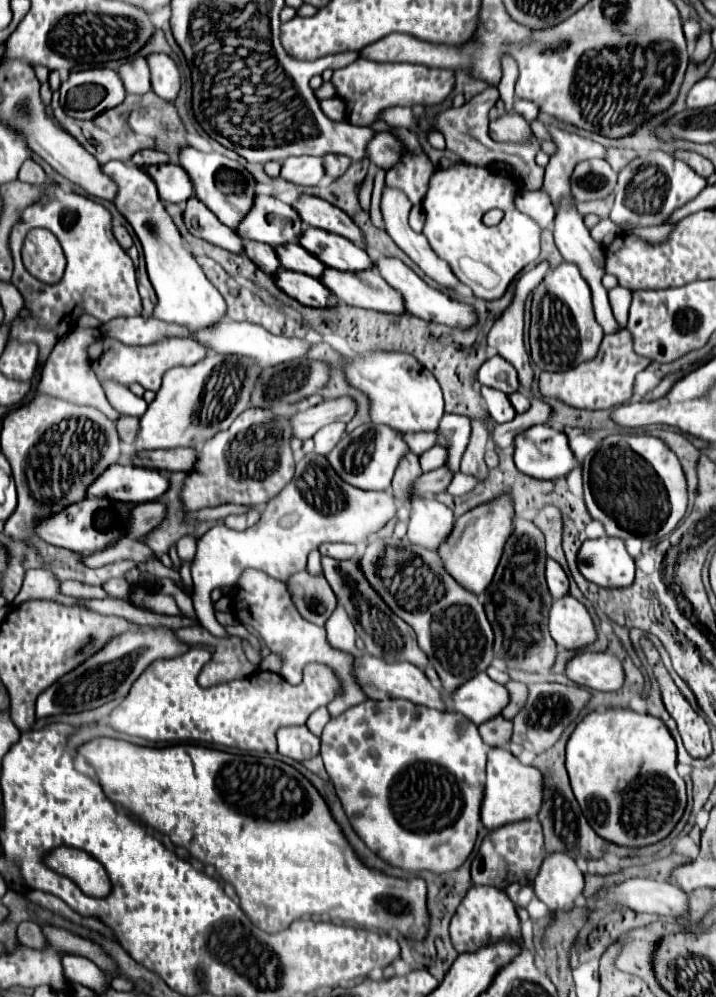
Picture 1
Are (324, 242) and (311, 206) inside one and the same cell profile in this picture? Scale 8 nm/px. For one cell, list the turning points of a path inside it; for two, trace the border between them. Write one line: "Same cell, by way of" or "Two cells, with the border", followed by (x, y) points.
Two cells, with the border (305, 227), (311, 226), (312, 228), (322, 229), (324, 232), (335, 233), (335, 235), (352, 241), (355, 245), (364, 247)

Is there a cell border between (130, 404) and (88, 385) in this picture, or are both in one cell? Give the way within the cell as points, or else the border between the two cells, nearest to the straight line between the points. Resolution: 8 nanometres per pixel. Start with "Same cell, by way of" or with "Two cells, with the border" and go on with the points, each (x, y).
Two cells, with the border (100, 380), (101, 387), (111, 407), (120, 414)

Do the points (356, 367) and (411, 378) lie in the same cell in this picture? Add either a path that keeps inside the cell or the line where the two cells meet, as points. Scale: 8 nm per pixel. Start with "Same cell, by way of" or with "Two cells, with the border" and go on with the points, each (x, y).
Same cell, by way of (384, 370)

